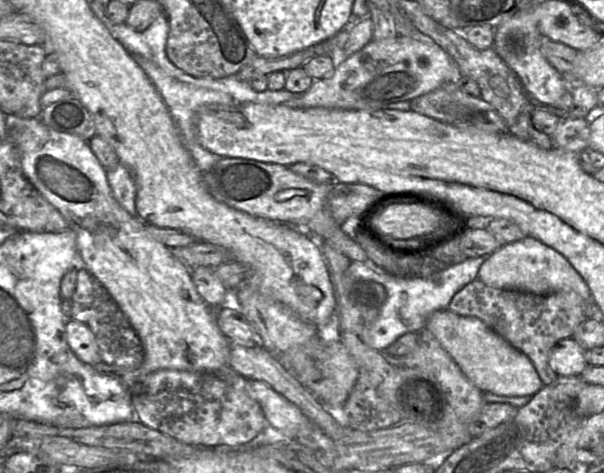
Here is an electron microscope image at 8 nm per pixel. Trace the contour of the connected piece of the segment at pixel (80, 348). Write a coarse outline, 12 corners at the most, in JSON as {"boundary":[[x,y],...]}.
{"boundary":[[66,323],[69,347],[91,366],[101,363],[96,338],[87,325]]}

